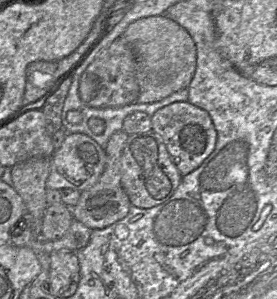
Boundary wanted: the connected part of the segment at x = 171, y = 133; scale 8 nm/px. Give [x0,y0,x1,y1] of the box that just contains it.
[151,101,217,176]

